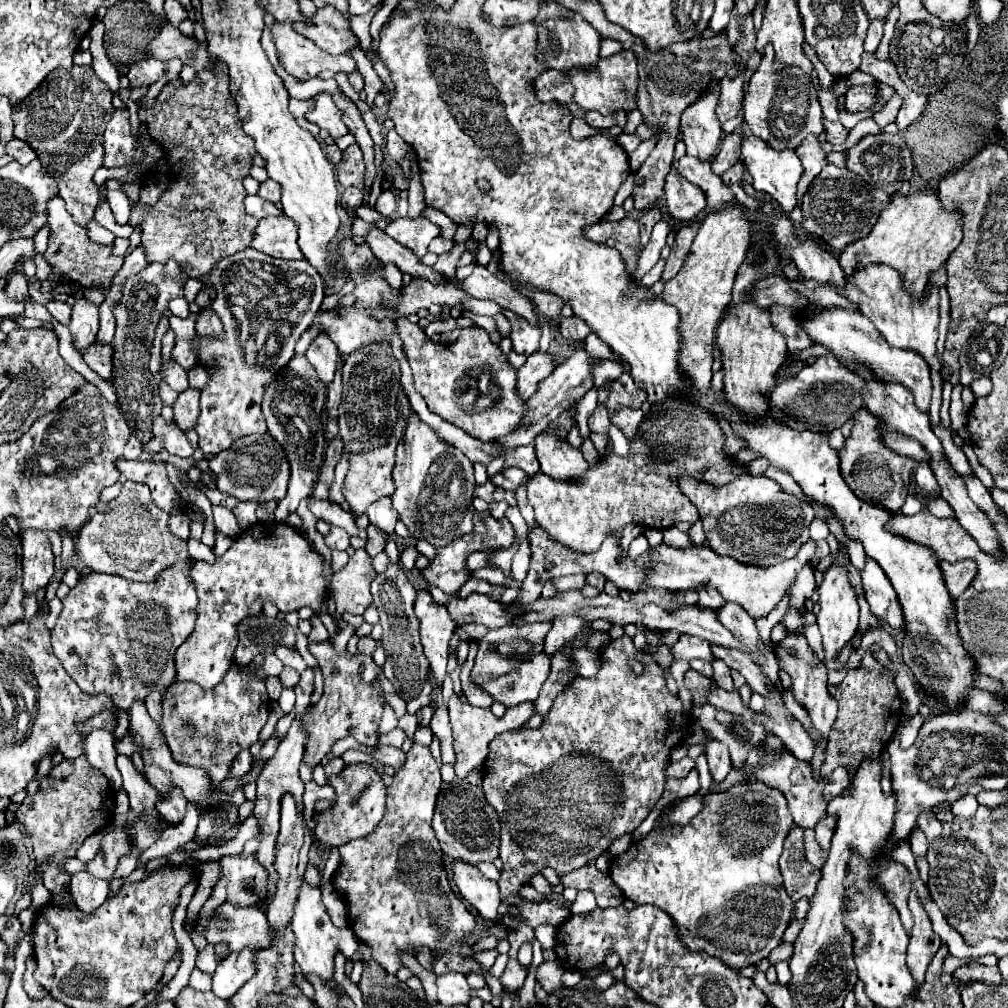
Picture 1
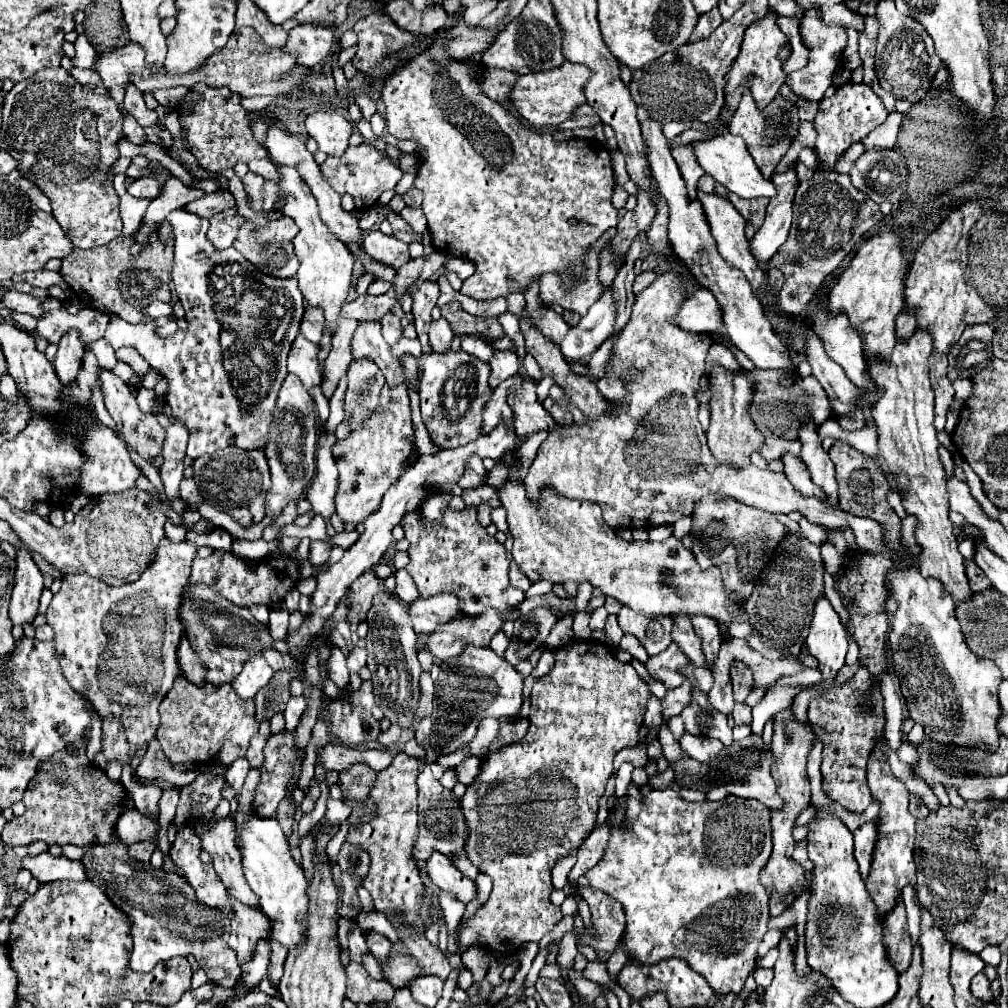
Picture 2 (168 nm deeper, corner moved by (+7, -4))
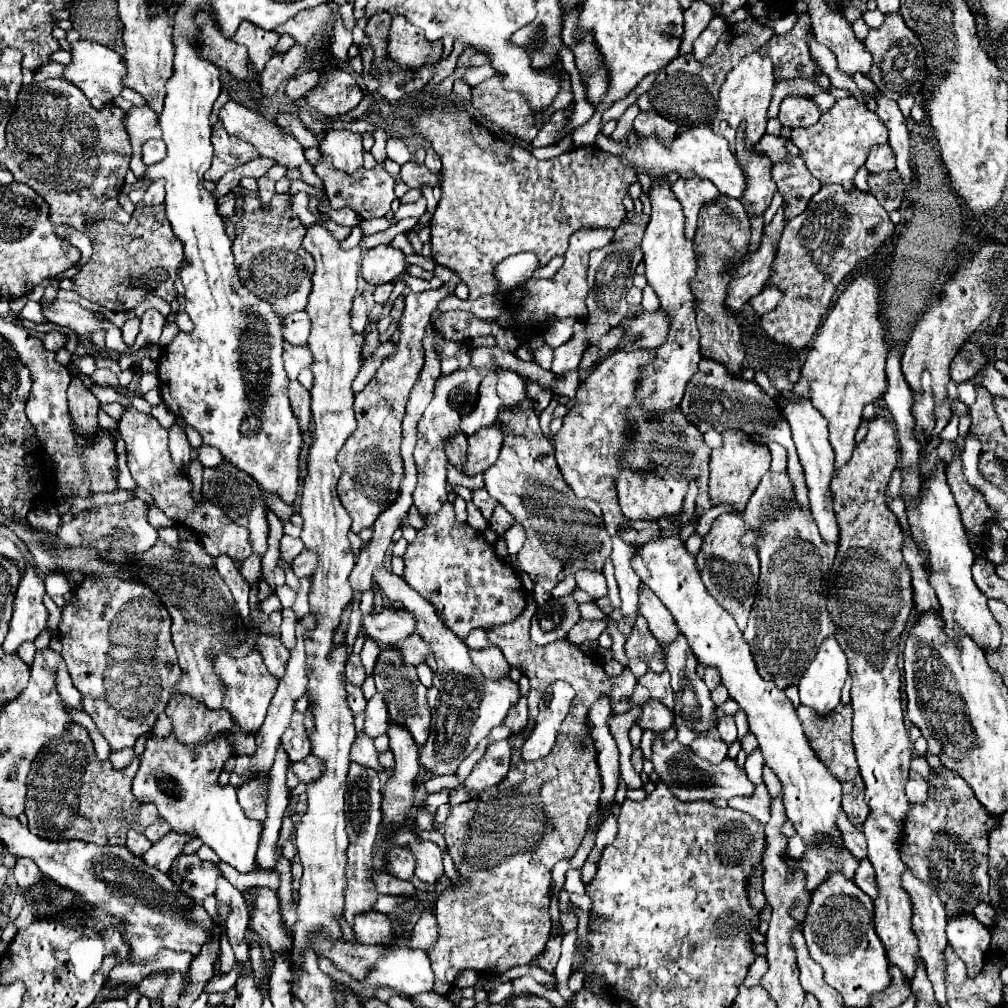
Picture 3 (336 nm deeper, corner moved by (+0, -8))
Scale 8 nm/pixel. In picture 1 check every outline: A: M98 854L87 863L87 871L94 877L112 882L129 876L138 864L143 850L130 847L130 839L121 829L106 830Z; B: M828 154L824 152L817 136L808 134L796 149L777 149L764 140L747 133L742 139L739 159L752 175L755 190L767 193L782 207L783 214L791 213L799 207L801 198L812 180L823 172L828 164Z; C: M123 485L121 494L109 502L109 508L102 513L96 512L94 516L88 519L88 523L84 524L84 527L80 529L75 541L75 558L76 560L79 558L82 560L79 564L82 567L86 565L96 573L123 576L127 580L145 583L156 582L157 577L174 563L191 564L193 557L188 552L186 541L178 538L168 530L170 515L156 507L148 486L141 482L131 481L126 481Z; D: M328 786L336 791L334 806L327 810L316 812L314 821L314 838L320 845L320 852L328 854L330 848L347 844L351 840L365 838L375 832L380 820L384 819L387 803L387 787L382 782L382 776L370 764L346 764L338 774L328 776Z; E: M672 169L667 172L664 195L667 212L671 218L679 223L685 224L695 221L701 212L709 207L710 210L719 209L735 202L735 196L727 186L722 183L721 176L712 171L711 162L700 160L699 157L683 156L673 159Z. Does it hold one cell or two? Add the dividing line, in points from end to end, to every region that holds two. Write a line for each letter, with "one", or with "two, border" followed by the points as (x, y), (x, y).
A: two, border (131, 848), (115, 866), (114, 877)
B: two, border (796, 149), (795, 151), (800, 158), (803, 168), (796, 187), (796, 198), (799, 202)
C: one
D: one
E: two, border (672, 170), (693, 183), (704, 193), (707, 206)

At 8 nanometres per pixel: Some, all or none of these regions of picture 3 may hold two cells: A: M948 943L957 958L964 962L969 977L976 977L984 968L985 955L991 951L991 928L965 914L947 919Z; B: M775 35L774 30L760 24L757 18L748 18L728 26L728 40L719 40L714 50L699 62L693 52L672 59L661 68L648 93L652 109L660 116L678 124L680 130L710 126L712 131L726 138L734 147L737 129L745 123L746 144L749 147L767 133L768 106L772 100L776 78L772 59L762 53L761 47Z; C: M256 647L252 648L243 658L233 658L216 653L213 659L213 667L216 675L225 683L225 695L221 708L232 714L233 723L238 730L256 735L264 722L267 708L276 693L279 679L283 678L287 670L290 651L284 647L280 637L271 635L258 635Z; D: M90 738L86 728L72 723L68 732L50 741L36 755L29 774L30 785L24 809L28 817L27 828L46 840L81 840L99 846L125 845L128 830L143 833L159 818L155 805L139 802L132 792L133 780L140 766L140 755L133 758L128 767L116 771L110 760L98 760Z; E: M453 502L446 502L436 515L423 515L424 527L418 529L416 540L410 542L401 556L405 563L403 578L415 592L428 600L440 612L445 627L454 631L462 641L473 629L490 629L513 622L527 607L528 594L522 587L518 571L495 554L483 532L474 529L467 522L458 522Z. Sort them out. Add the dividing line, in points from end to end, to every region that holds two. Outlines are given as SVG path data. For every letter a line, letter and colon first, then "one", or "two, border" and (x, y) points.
A: one
B: two, border (760, 49), (758, 48), (746, 54), (726, 74), (718, 91), (716, 111), (710, 125)
C: two, border (256, 647), (259, 649), (264, 666), (279, 678)
D: one
E: one

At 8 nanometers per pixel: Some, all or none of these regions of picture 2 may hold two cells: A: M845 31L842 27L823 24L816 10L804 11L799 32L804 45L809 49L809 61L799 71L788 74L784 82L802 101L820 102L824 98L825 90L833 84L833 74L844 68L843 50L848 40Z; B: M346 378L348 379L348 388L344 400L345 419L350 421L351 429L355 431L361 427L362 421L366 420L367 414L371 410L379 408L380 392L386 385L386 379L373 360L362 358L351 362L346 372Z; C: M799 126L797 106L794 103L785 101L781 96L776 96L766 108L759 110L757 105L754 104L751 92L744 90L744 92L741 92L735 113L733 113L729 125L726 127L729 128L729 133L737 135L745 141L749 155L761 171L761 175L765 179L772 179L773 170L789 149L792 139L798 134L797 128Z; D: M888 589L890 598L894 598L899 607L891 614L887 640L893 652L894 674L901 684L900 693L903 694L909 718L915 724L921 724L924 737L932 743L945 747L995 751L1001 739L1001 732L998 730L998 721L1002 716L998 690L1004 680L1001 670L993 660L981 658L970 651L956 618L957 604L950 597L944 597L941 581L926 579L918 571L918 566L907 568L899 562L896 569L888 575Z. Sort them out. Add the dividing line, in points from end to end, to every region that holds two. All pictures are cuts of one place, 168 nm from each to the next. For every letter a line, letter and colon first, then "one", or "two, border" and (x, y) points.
A: one
B: one
C: one
D: one

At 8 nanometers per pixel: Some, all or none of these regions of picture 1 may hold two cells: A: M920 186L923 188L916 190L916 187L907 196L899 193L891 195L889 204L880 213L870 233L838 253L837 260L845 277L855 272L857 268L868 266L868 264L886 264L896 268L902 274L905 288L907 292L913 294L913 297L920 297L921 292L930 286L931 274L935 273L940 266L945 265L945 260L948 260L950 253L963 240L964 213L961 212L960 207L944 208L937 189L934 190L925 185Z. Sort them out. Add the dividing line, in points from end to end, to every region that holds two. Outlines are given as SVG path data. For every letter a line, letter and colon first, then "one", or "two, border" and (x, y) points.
A: one

